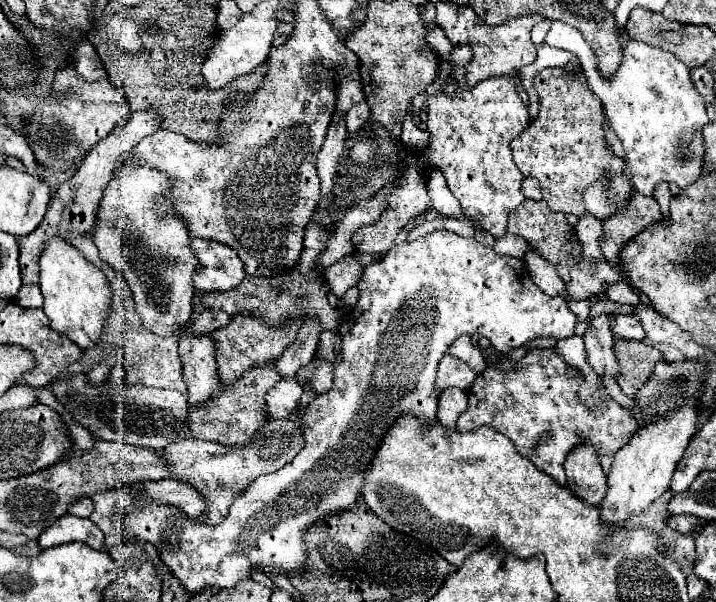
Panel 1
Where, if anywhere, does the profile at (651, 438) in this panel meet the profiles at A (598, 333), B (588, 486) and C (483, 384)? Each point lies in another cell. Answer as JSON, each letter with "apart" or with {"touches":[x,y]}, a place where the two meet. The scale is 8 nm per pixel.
{"A":"apart","B":{"touches":[605,491]},"C":{"touches":[625,443]}}

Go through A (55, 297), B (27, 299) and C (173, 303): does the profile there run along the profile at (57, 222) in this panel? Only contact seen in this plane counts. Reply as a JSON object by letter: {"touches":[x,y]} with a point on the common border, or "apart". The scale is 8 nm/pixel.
{"A":{"touches":[43,251]},"B":{"touches":[30,283]},"C":{"touches":[97,204]}}

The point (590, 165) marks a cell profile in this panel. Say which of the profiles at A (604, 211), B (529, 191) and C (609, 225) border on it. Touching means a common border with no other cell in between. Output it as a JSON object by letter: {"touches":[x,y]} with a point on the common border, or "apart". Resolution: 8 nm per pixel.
{"A":{"touches":[594,182]},"B":{"touches":[539,184]},"C":{"touches":[627,201]}}

